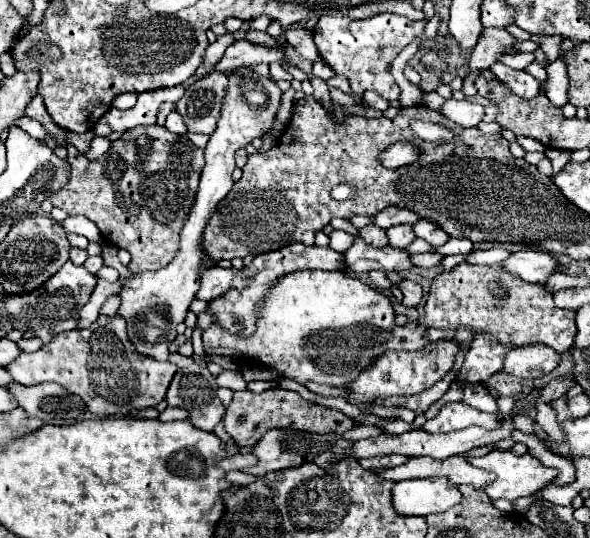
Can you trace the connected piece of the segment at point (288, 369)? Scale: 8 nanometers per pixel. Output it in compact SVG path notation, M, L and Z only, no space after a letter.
M300 270L300 272L290 272L288 276L282 276L274 284L270 284L268 292L264 292L264 300L256 306L256 330L252 336L242 336L242 334L230 334L228 328L224 328L218 322L212 322L206 332L202 334L204 346L210 348L232 348L242 352L244 358L252 358L254 364L272 368L280 374L284 374L290 380L300 382L302 386L308 382L316 384L328 384L328 386L342 386L352 382L358 372L364 370L364 366L372 364L376 356L382 352L394 348L394 350L420 350L426 344L434 344L440 340L458 340L460 350L455 357L455 366L445 375L440 382L432 386L432 394L416 394L416 396L402 396L402 398L388 398L382 400L380 404L384 406L404 406L410 410L420 410L426 412L430 404L440 400L450 384L456 380L457 373L461 369L464 361L464 353L469 350L470 343L476 334L476 329L469 326L458 326L456 330L430 330L420 324L406 324L404 328L394 322L394 310L382 292L376 292L368 284L344 274L344 272L326 272L326 270Z

